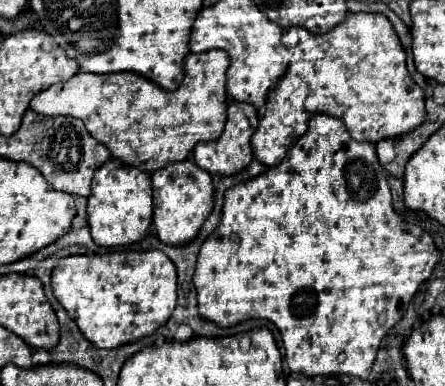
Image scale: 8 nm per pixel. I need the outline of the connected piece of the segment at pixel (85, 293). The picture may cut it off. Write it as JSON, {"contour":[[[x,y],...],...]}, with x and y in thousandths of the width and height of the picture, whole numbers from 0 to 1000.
{"contour":[[[362,648],[133,668],[115,705],[115,746],[187,870],[222,902],[258,902],[344,865],[380,829],[398,788],[393,684]]]}

